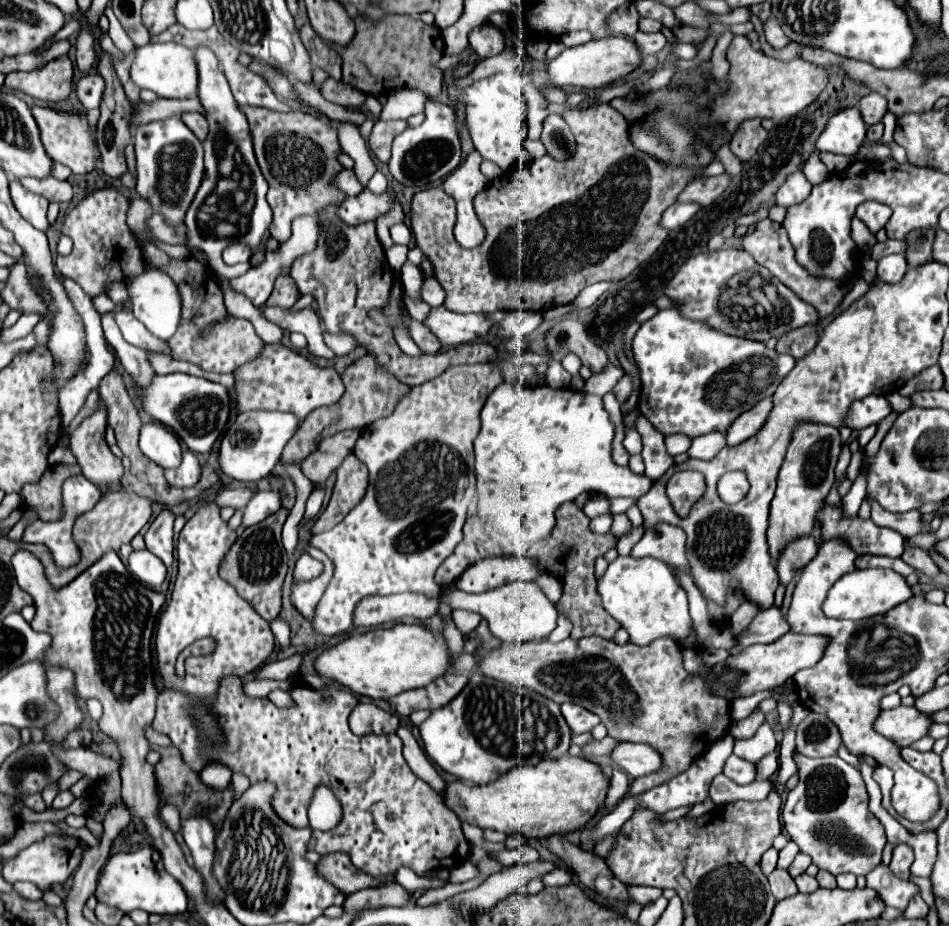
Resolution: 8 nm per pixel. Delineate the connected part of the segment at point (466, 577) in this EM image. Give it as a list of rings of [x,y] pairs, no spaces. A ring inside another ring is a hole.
[[[490,557],[474,563],[458,579],[458,589],[466,593],[484,593],[512,581],[534,581],[540,569],[520,557]]]

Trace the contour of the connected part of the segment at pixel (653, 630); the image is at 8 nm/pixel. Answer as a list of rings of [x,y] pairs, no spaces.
[[[618,557],[608,565],[596,583],[596,591],[602,597],[604,609],[620,623],[620,627],[628,631],[632,643],[648,645],[656,637],[672,637],[680,641],[692,631],[686,591],[662,561],[652,557]]]

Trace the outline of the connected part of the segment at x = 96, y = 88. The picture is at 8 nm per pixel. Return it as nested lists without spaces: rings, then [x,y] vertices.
[[[98,73],[82,75],[76,81],[74,91],[78,95],[78,101],[84,105],[84,109],[98,109],[100,97],[102,97],[102,91],[104,91],[104,79]]]

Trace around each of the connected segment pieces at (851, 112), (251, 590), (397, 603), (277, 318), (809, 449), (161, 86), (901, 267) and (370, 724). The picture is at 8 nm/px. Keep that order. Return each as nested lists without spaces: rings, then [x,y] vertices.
[[[846,107],[832,115],[820,133],[816,147],[820,151],[854,155],[866,139],[866,125],[856,107]]]
[[[282,507],[262,523],[244,529],[220,563],[220,577],[228,581],[238,591],[238,595],[246,599],[252,609],[266,621],[278,617],[282,609],[282,583],[288,573],[288,555],[282,545],[282,525],[286,517],[288,509]]]
[[[400,593],[400,595],[374,595],[364,597],[354,611],[356,627],[376,627],[398,617],[418,617],[426,621],[432,613],[438,611],[438,599],[428,599],[418,593]]]
[[[268,307],[268,309],[264,309],[264,317],[268,321],[280,325],[284,331],[304,333],[308,339],[308,349],[316,357],[324,357],[324,359],[334,357],[334,351],[330,351],[324,345],[320,317],[312,307],[306,307],[300,311],[292,311],[292,309],[284,309],[284,307]]]
[[[808,421],[798,423],[794,427],[790,445],[784,455],[784,463],[778,473],[778,489],[770,509],[768,545],[770,545],[772,559],[778,557],[780,547],[784,549],[788,541],[794,541],[796,537],[812,533],[814,519],[834,485],[834,469],[836,469],[840,451],[842,451],[842,439],[836,427],[816,425]]]
[[[148,43],[144,47],[138,47],[130,75],[140,89],[150,89],[158,97],[190,99],[198,93],[198,69],[194,51],[178,43]]]
[[[894,253],[888,257],[882,257],[878,261],[878,279],[886,281],[886,283],[896,283],[904,277],[904,273],[908,271],[908,263],[906,263],[906,255],[904,253]]]
[[[358,703],[350,715],[350,729],[356,735],[388,735],[396,733],[400,719],[392,711],[384,711],[372,703]]]

